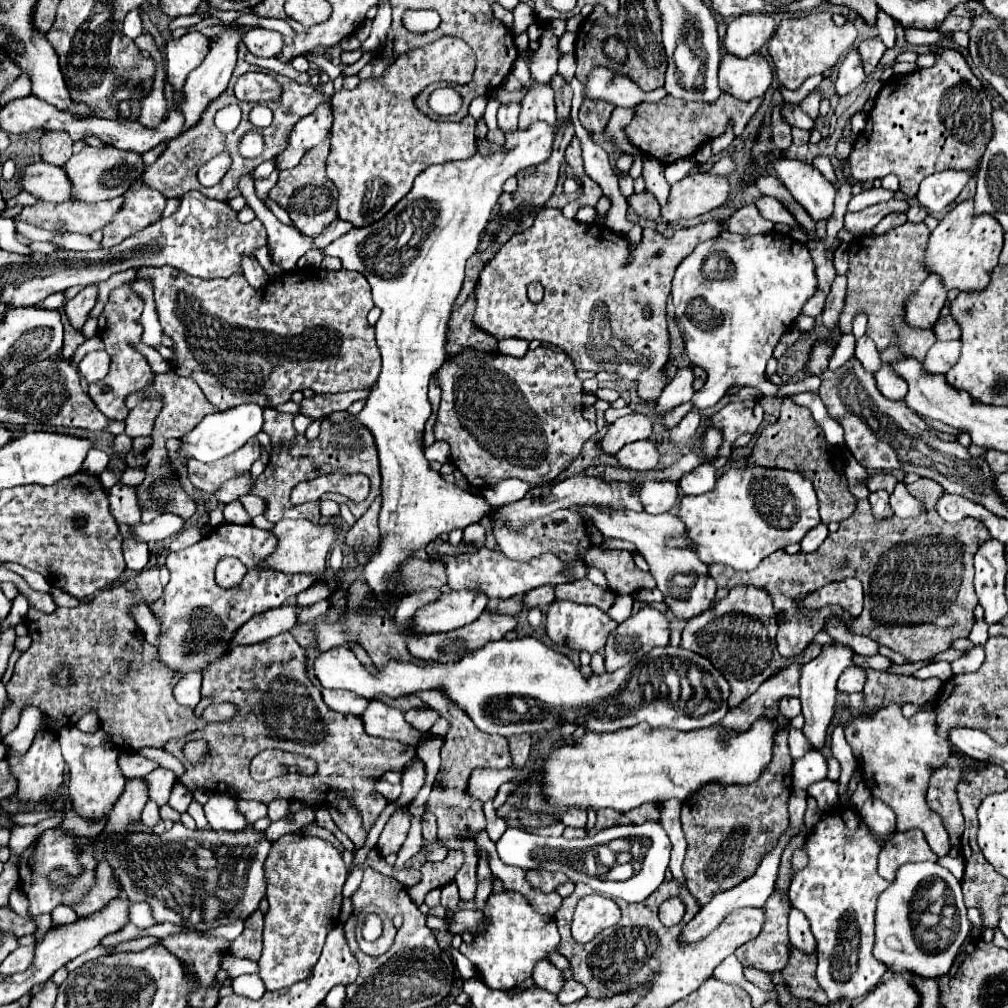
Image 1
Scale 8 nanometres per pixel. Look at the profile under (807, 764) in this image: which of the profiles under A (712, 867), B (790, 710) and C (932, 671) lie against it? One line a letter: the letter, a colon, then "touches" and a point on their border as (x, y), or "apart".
A: touches (791, 775)
B: apart
C: apart

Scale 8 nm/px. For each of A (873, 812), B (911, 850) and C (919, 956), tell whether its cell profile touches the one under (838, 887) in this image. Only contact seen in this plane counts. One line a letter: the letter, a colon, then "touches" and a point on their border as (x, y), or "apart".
A: touches (866, 825)
B: touches (877, 869)
C: touches (874, 932)

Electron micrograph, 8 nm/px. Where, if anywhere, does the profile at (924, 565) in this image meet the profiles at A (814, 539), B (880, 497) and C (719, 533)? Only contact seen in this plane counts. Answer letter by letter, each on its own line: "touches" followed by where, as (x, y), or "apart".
A: touches (817, 547)
B: touches (872, 512)
C: touches (745, 570)

